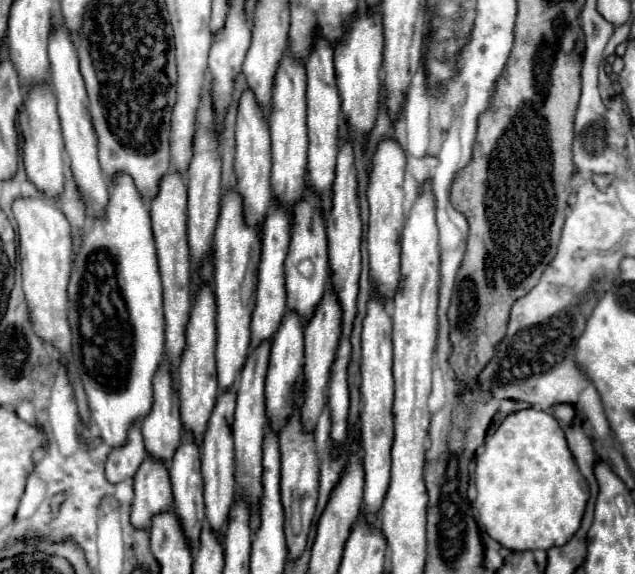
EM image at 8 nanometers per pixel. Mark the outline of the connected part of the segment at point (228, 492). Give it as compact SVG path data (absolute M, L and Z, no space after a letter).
M227 391L217 399L217 405L211 413L209 427L203 439L203 447L201 447L201 473L205 481L205 511L207 511L209 527L217 537L223 535L223 527L229 519L229 511L235 501L235 475L233 475L235 455L233 455L233 437L231 437L233 413L235 413L235 393Z

